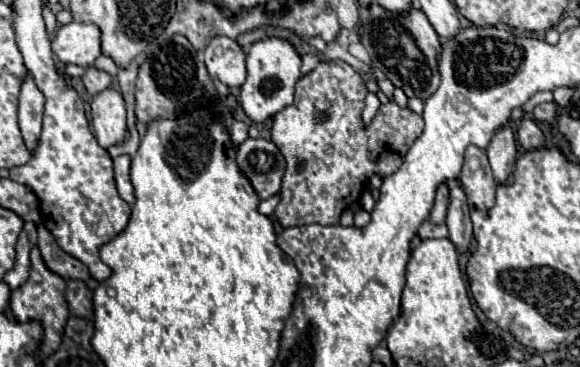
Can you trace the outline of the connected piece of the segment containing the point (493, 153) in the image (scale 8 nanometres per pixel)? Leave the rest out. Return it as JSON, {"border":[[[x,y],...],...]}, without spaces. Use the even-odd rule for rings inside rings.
{"border":[[[506,125],[502,127],[502,131],[498,131],[498,135],[494,135],[494,139],[490,141],[490,147],[486,149],[494,177],[498,183],[504,183],[508,179],[508,175],[514,171],[514,163],[516,163],[516,135],[514,131]]]}

